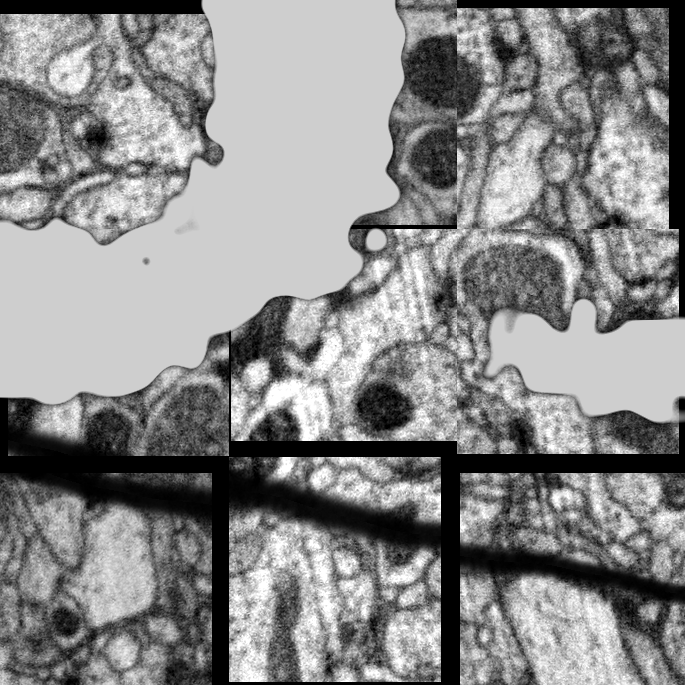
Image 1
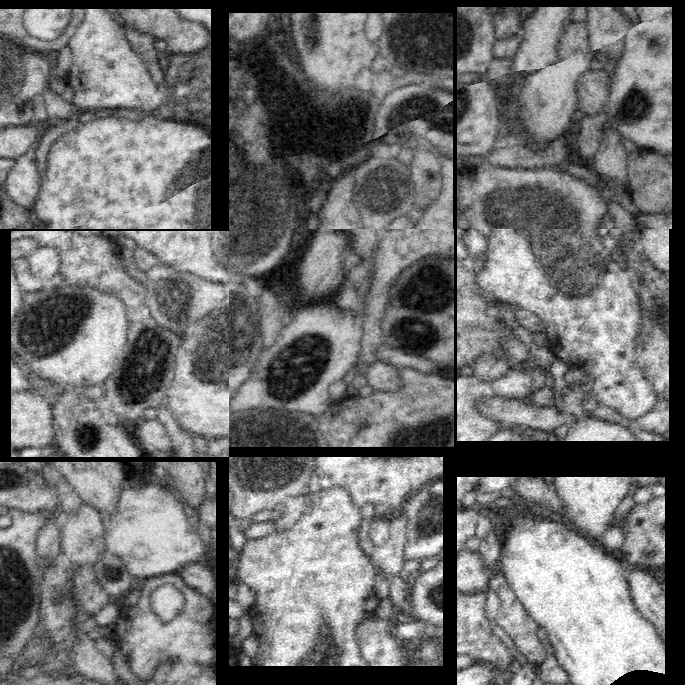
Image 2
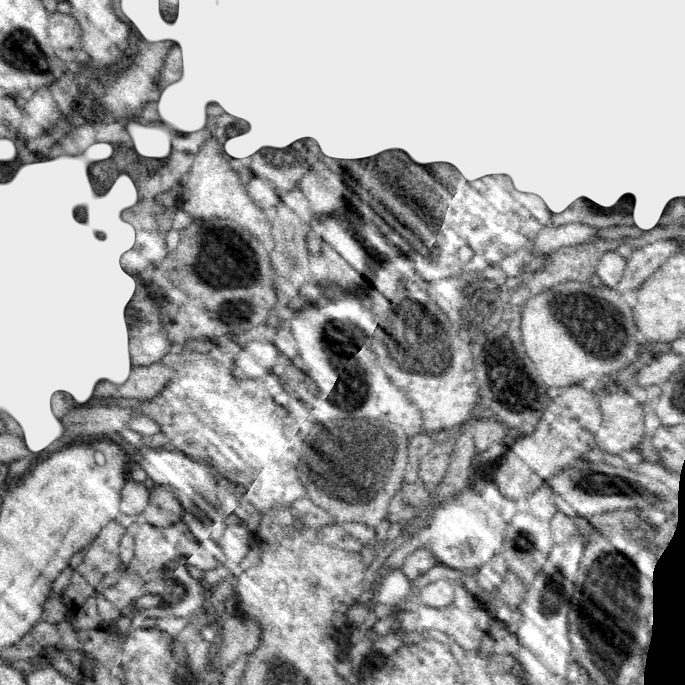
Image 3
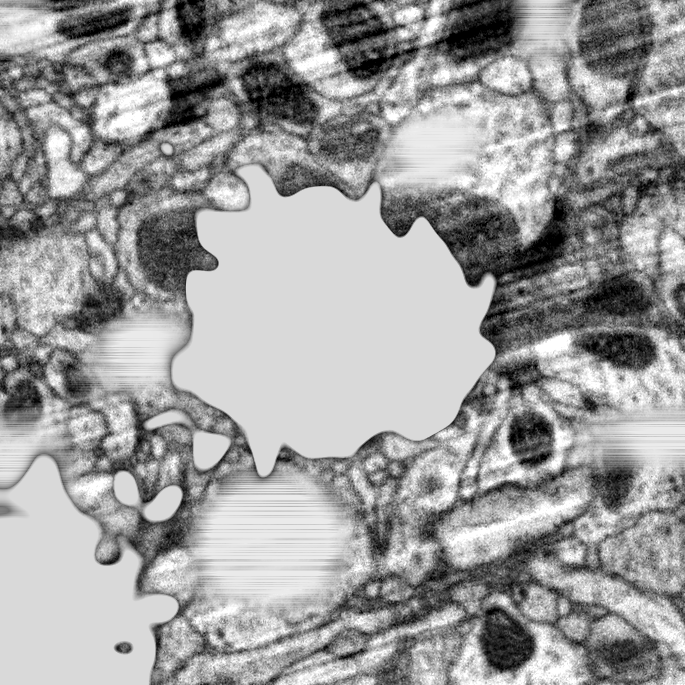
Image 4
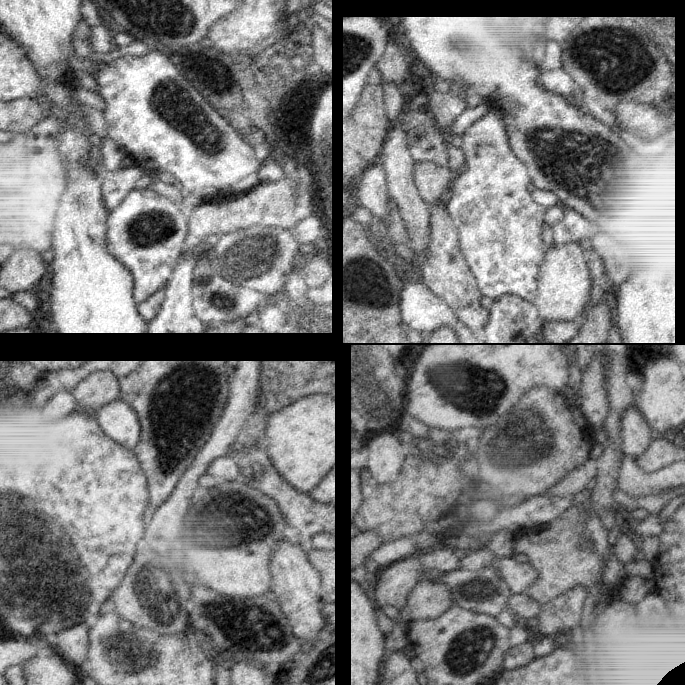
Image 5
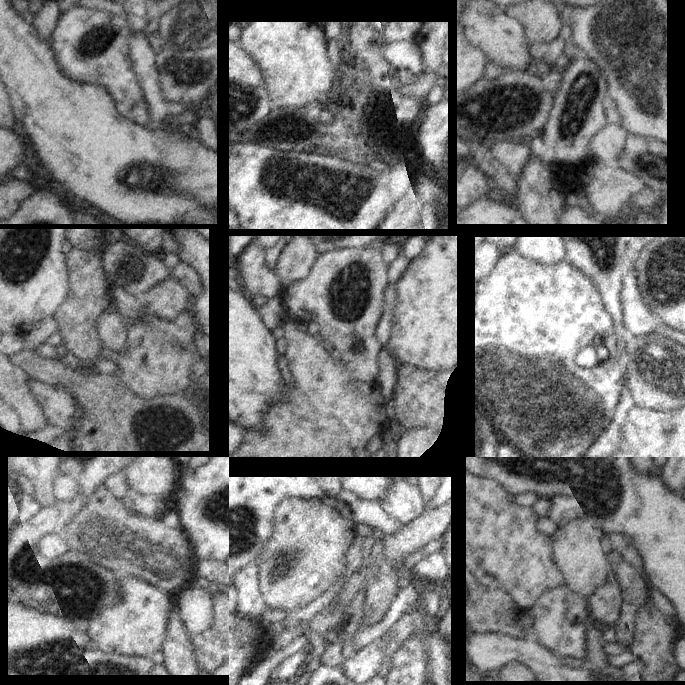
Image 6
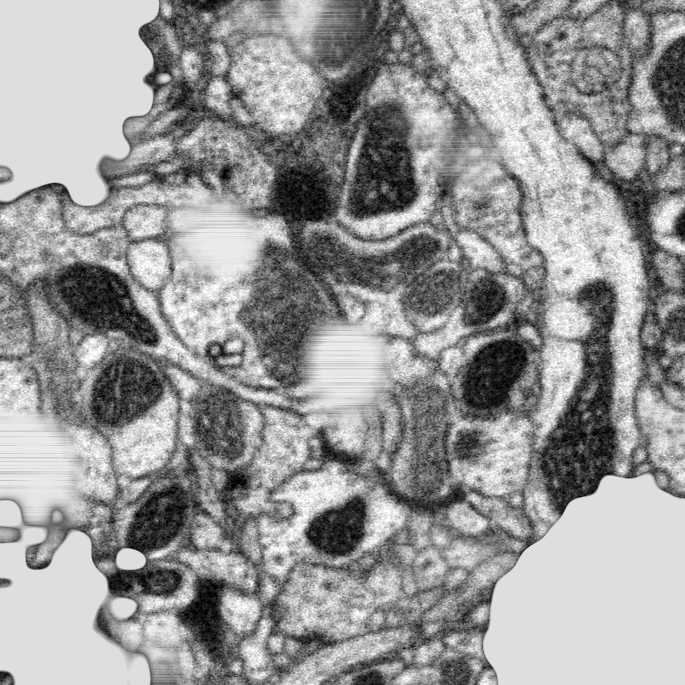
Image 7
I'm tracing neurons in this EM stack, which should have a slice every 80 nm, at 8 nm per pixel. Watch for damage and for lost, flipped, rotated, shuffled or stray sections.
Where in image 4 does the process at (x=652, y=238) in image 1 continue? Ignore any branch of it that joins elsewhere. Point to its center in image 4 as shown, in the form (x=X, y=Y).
(x=429, y=660)

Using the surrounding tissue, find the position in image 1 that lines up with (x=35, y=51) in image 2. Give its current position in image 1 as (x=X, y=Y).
(x=61, y=109)

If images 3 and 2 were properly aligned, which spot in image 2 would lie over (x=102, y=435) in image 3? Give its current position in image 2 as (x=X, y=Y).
(x=523, y=502)

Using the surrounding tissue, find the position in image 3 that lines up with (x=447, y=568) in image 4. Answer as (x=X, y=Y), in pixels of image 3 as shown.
(x=83, y=128)

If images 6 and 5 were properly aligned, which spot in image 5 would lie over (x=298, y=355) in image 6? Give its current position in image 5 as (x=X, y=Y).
(x=391, y=681)

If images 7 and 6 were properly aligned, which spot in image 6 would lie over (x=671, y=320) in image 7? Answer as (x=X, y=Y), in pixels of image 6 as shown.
(x=132, y=256)

